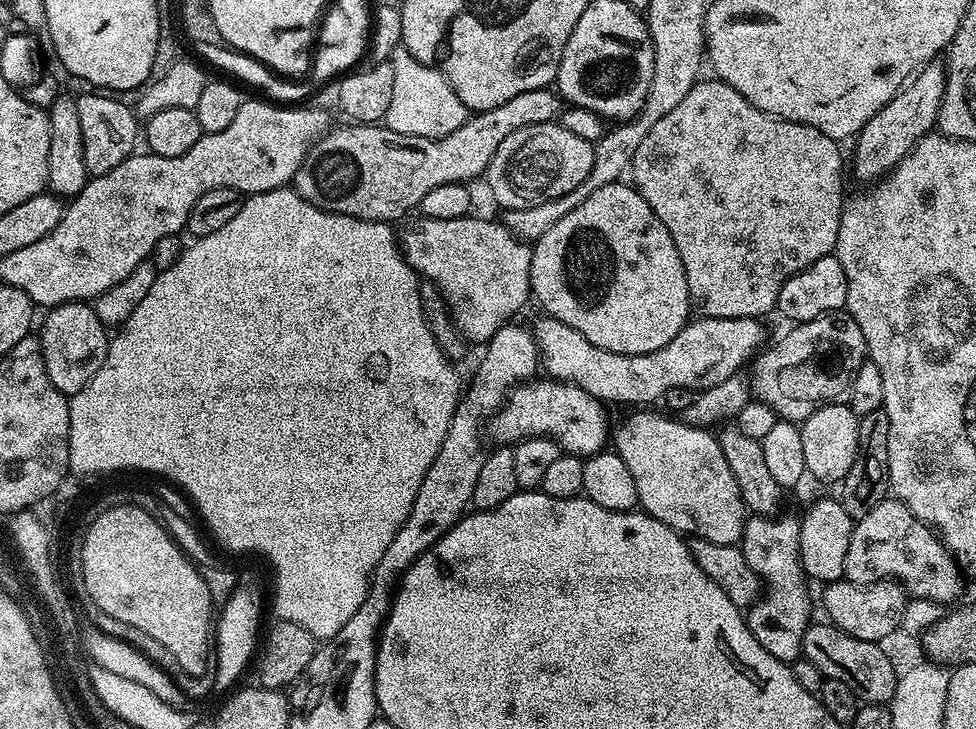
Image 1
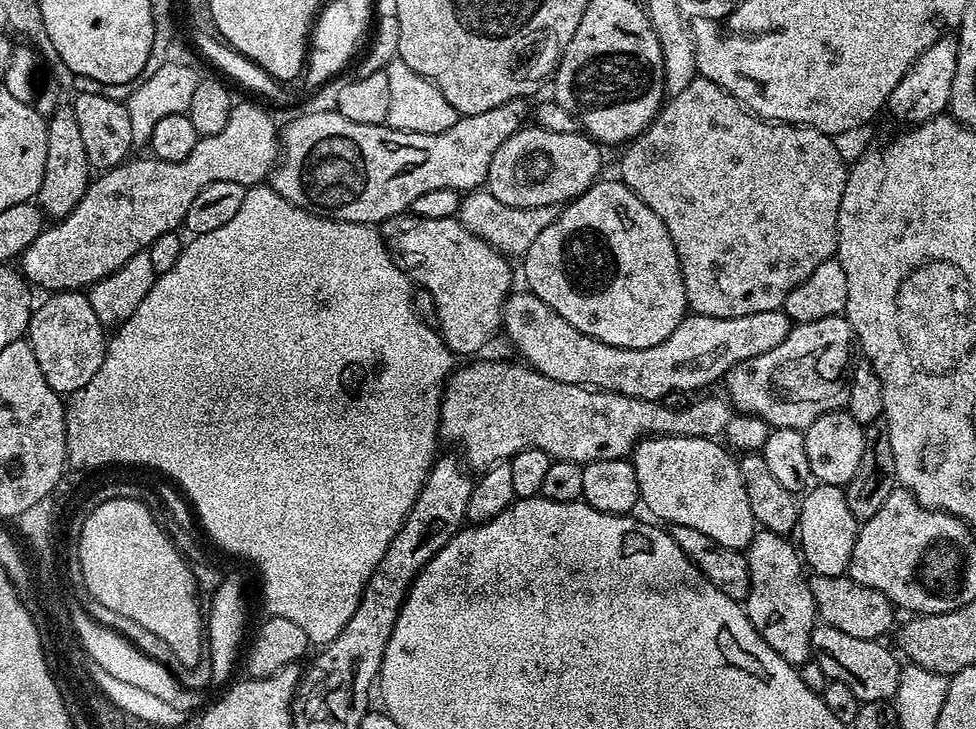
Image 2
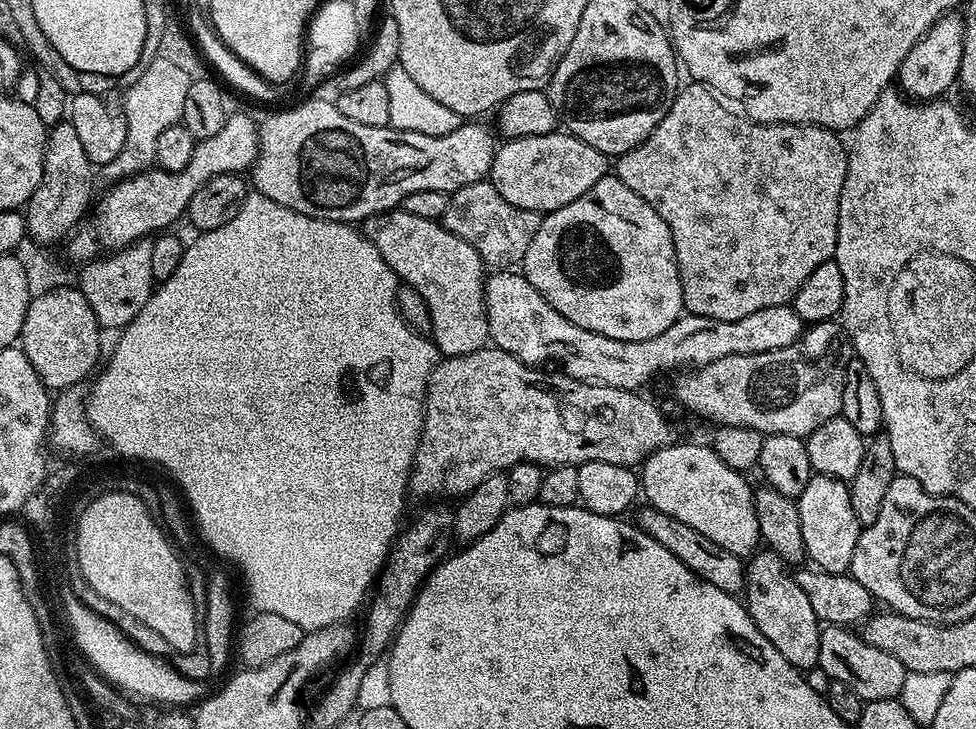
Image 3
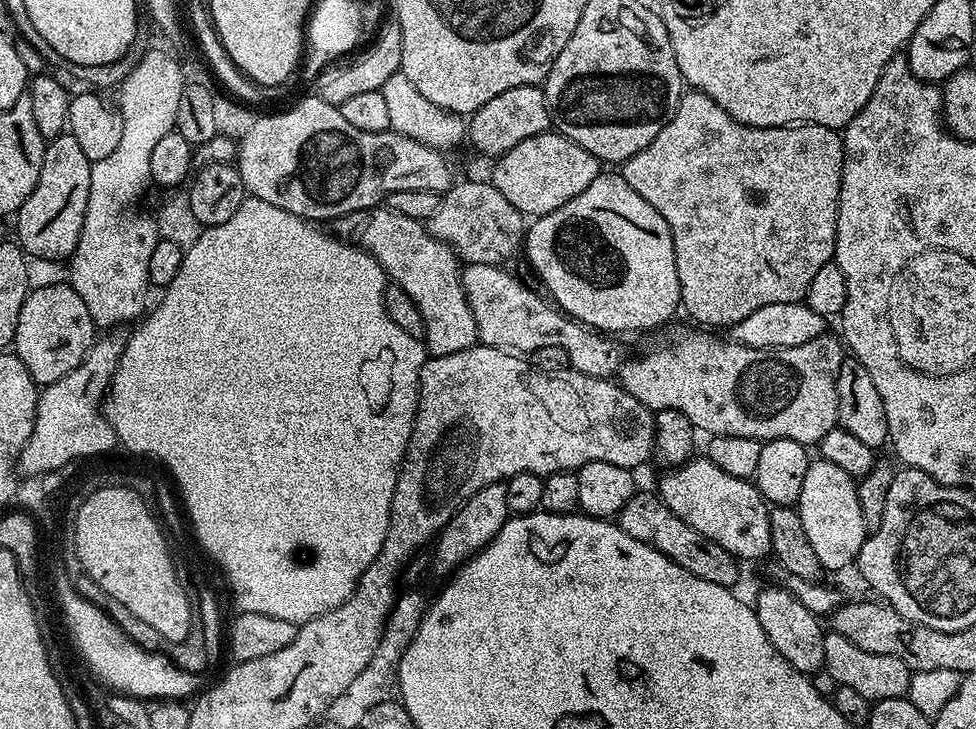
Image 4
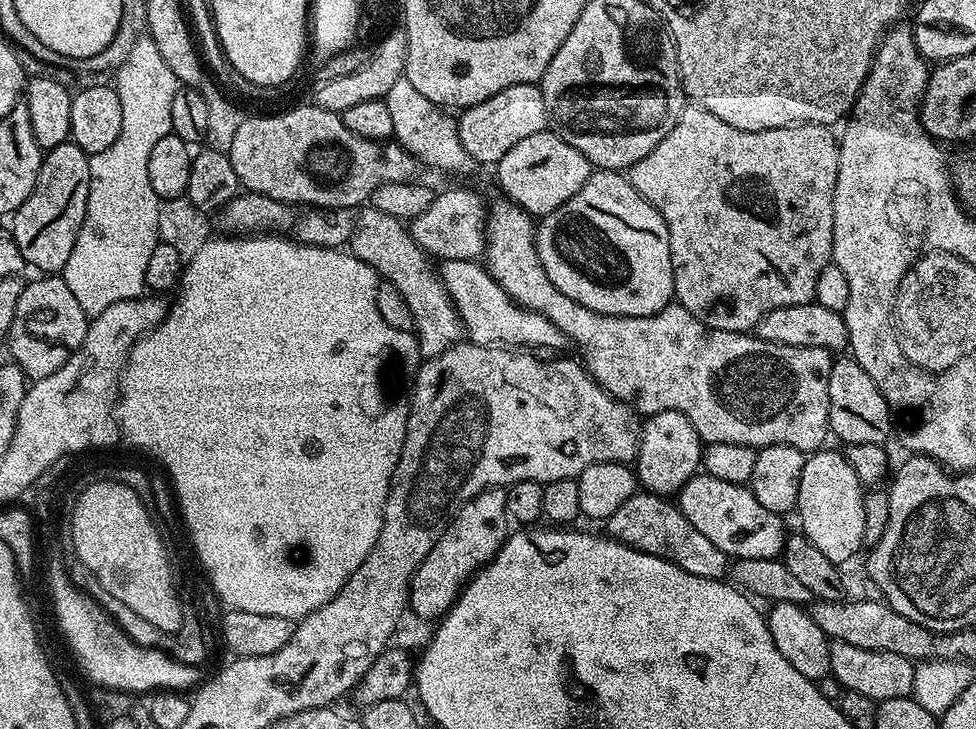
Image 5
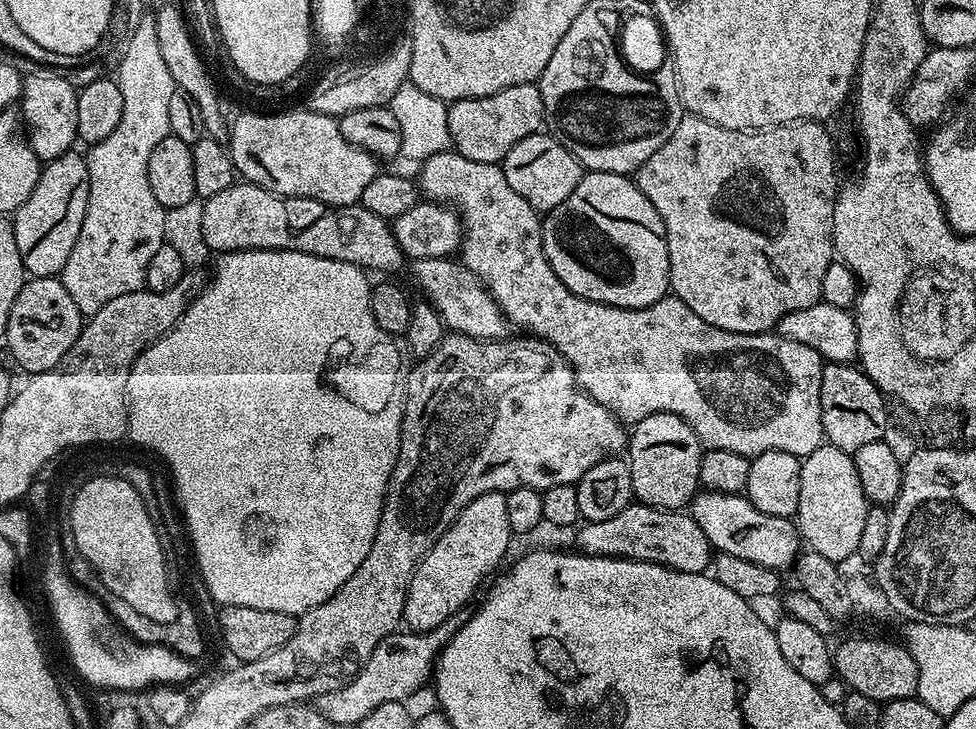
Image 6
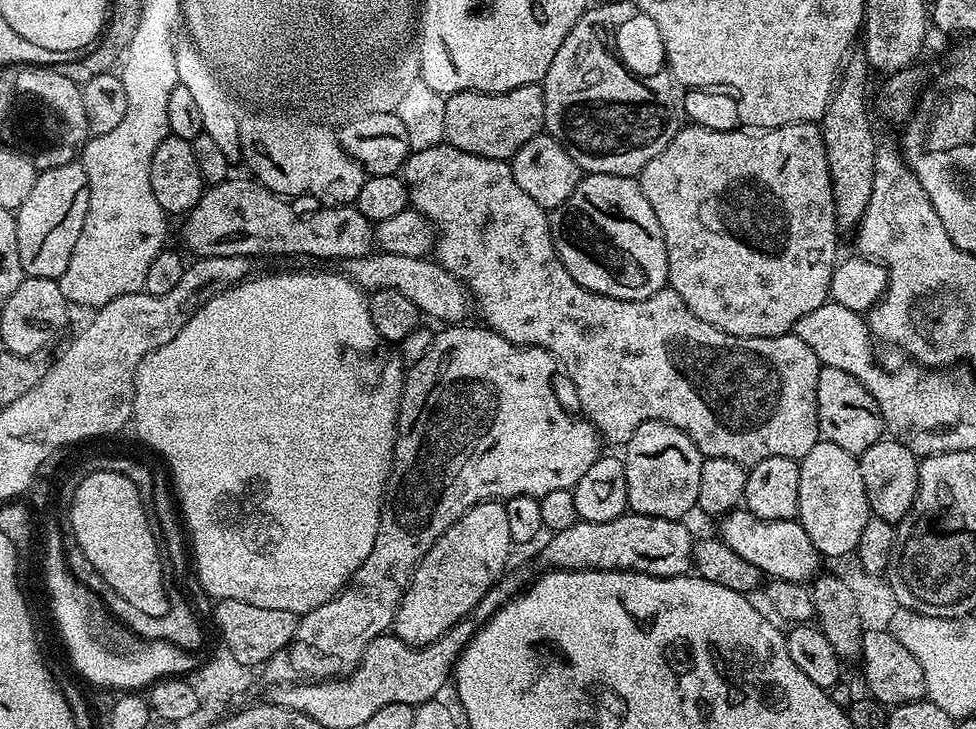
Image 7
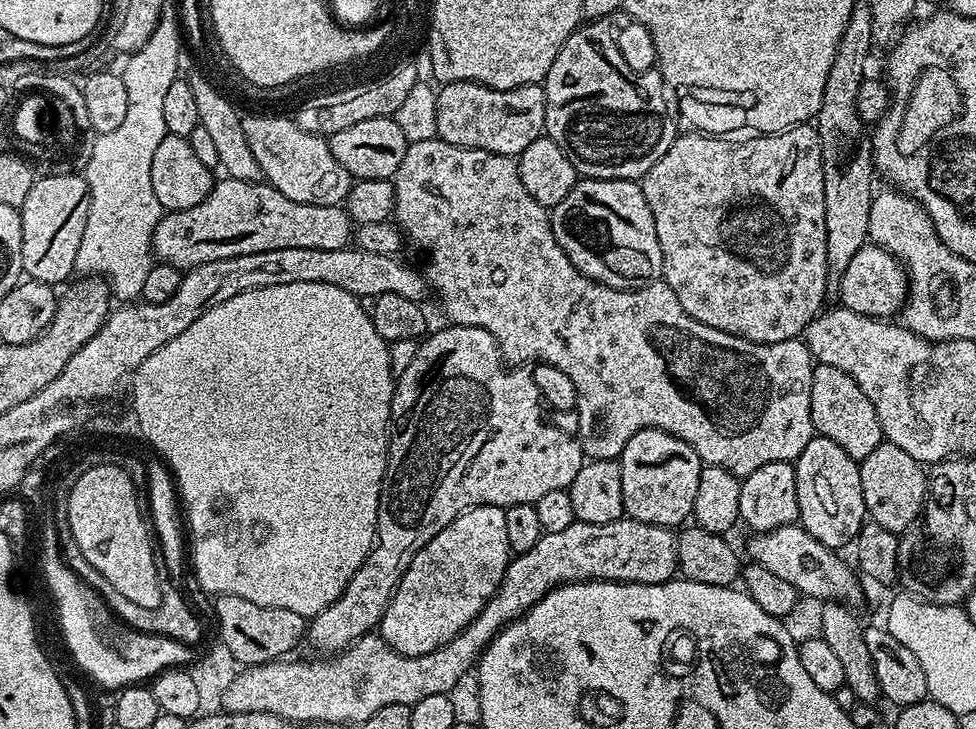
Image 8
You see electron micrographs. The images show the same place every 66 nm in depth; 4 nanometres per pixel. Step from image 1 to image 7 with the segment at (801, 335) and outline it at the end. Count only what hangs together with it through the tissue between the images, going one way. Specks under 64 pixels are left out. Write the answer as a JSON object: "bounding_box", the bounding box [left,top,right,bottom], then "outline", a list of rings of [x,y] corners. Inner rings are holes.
{"bounding_box":[402,142,822,466],"outline":[[[441,142],[430,146],[426,150],[418,150],[409,155],[408,160],[402,169],[402,179],[408,185],[408,203],[411,207],[420,212],[426,219],[432,223],[432,227],[436,229],[438,235],[436,238],[436,247],[434,249],[435,259],[443,268],[450,274],[454,274],[454,278],[458,278],[468,289],[471,299],[474,301],[474,308],[480,311],[480,316],[485,325],[491,328],[493,332],[499,334],[502,338],[506,338],[512,344],[522,344],[530,348],[544,348],[556,360],[557,365],[561,369],[568,371],[568,376],[572,379],[572,384],[576,387],[576,396],[580,399],[580,404],[583,415],[600,433],[605,441],[608,440],[612,444],[620,444],[619,446],[627,445],[628,439],[634,434],[634,430],[638,430],[638,426],[642,426],[642,422],[647,420],[661,420],[670,426],[678,426],[678,430],[682,430],[682,434],[686,434],[690,438],[690,442],[694,442],[694,446],[698,446],[701,456],[705,458],[730,458],[730,462],[738,462],[745,466],[751,466],[762,462],[771,456],[778,458],[790,458],[794,461],[801,461],[806,454],[810,454],[810,450],[815,446],[817,440],[821,439],[820,427],[818,426],[818,374],[822,367],[818,354],[814,354],[814,350],[810,350],[810,346],[806,346],[806,342],[802,342],[802,338],[798,338],[794,334],[786,336],[776,336],[775,338],[754,338],[753,336],[731,336],[726,334],[722,329],[710,326],[710,322],[702,322],[702,318],[698,318],[686,306],[686,302],[682,302],[682,298],[678,298],[678,294],[671,286],[666,286],[662,290],[658,290],[658,294],[650,294],[650,298],[645,300],[623,300],[622,298],[610,298],[606,294],[598,294],[586,290],[582,286],[578,286],[578,282],[574,282],[574,278],[570,278],[570,270],[566,270],[566,266],[558,258],[558,254],[554,250],[554,242],[550,238],[550,226],[548,225],[548,212],[542,206],[538,206],[538,202],[534,202],[534,198],[530,198],[530,194],[526,194],[526,190],[522,190],[522,186],[518,186],[518,182],[514,182],[514,174],[512,173],[512,165],[506,160],[495,160],[494,158],[482,158],[478,154],[470,154],[466,150],[458,150],[453,144]]]}

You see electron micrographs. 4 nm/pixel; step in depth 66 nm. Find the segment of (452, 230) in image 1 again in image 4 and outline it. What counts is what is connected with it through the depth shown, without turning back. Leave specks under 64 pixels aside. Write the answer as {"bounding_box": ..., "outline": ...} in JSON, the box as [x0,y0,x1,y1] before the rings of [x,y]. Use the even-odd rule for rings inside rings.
{"bounding_box":[330,206,477,356],"outline":[[[377,206],[340,216],[331,221],[330,228],[339,239],[375,258],[385,277],[414,298],[414,306],[422,313],[423,343],[432,356],[458,354],[458,350],[477,343],[474,314],[464,289],[462,261],[450,245],[429,234],[421,221],[406,218],[406,214],[398,214],[386,206]]]}

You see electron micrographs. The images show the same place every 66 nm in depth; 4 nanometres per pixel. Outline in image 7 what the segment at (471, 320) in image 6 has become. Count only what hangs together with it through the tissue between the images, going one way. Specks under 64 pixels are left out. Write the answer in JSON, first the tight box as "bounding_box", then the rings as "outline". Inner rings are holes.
{"bounding_box":[343,250,470,326],"outline":[[[374,250],[367,256],[362,258],[350,258],[343,261],[343,275],[349,280],[355,282],[365,293],[371,294],[378,290],[398,290],[398,294],[402,294],[405,298],[410,298],[410,302],[414,302],[414,306],[418,306],[418,310],[425,316],[433,316],[436,320],[445,320],[443,323],[448,326],[456,326],[468,316],[468,308],[470,312],[470,293],[465,288],[462,281],[454,278],[454,274],[447,272],[443,266],[435,259],[419,256],[418,258],[406,258],[402,254],[390,254],[389,252],[381,252]]]}

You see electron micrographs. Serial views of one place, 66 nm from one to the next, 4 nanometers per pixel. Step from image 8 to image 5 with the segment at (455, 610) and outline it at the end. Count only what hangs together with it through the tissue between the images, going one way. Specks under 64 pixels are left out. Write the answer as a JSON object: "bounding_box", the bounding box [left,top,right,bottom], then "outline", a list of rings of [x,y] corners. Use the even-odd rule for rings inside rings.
{"bounding_box":[410,488,510,622],"outline":[[[487,488],[485,492],[479,492],[446,526],[442,538],[434,542],[430,554],[418,566],[418,570],[412,575],[412,587],[410,589],[410,608],[429,622],[439,621],[452,609],[454,601],[460,597],[460,590],[472,579],[474,573],[481,566],[489,564],[496,557],[497,552],[504,544],[510,532],[510,521],[506,510],[506,491],[502,488]]]}

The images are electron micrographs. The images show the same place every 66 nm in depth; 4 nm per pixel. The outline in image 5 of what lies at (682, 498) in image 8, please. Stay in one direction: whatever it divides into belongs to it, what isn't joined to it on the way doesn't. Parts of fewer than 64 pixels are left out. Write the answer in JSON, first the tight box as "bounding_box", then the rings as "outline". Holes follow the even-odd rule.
{"bounding_box":[634,410,702,497],"outline":[[[666,410],[647,417],[640,430],[640,449],[634,461],[639,487],[645,492],[653,492],[655,496],[675,497],[680,487],[701,471],[701,451],[702,441],[698,430],[694,430],[686,414]]]}

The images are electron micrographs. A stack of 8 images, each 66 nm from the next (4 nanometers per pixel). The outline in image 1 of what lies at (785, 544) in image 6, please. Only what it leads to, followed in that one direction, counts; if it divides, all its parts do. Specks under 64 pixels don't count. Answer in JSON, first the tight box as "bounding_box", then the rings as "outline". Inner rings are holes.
{"bounding_box":[614,410,746,545],"outline":[[[656,410],[633,411],[636,413],[614,432],[614,450],[622,462],[626,462],[634,478],[639,507],[675,532],[719,544],[739,545],[744,535],[746,509],[740,497],[738,482],[734,482],[734,474],[730,474],[726,454],[722,454],[719,439],[709,429],[695,428],[693,424],[685,424],[683,419],[668,414],[659,416],[652,411]]]}

